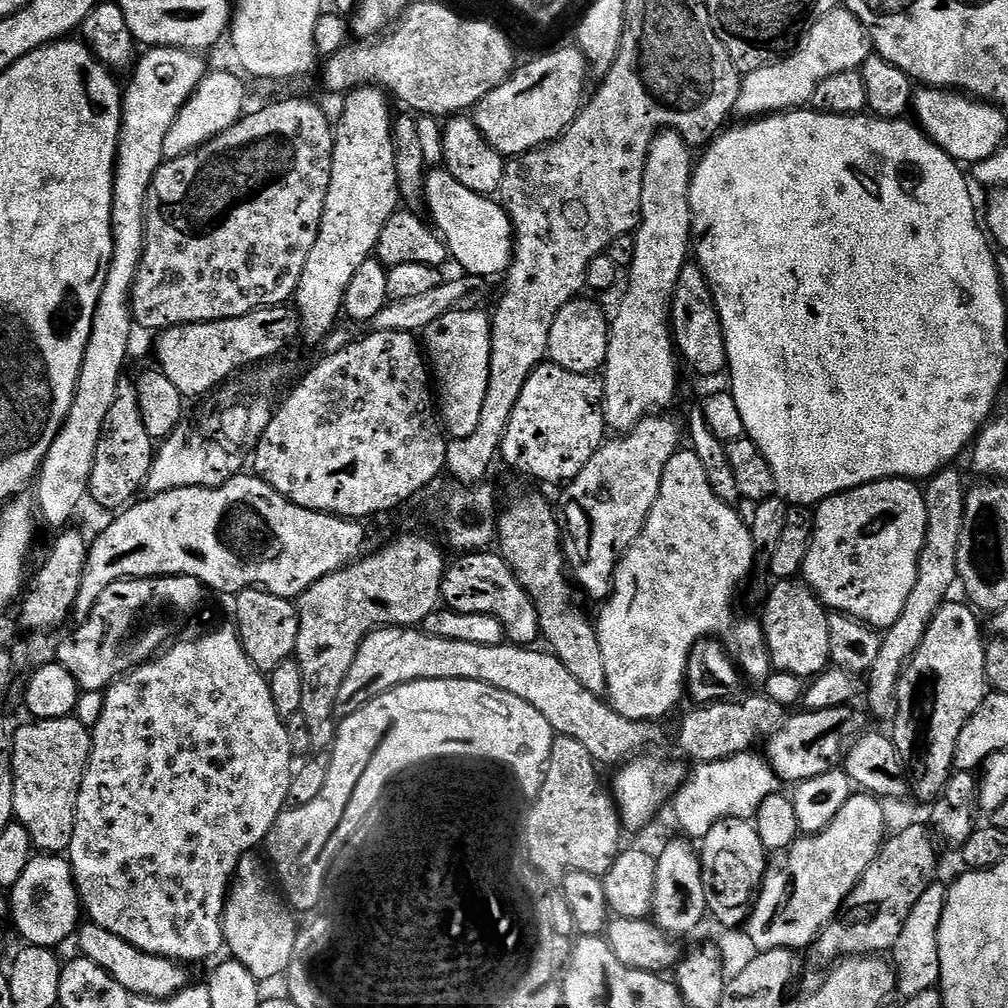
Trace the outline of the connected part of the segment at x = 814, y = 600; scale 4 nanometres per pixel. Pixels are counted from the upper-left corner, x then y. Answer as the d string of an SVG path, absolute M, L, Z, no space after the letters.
M799 579L776 580L764 604L762 623L773 669L786 676L815 678L830 664L829 609Z

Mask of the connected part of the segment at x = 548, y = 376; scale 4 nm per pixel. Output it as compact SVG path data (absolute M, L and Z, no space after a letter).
M545 362L530 374L510 426L506 426L500 456L522 475L563 485L581 472L606 439L604 382L599 375L583 376Z

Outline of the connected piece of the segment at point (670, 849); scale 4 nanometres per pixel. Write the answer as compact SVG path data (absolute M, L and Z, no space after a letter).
M687 839L672 840L656 856L658 882L654 888L654 906L651 919L666 936L688 936L709 915L703 872L700 869L700 853L691 848Z

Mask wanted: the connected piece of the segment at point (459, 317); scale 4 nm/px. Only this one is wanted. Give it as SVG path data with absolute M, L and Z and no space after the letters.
M457 310L455 312L447 312L442 318L438 318L434 322L430 322L430 326L424 329L422 333L422 344L426 349L426 360L430 365L431 375L434 377L434 392L438 397L438 416L442 421L442 427L451 439L461 440L462 438L470 438L470 434L474 434L474 430L478 426L478 417L482 415L482 401L486 399L486 386L490 378L490 354L492 353L492 322L489 313L484 312L464 312L465 310Z

